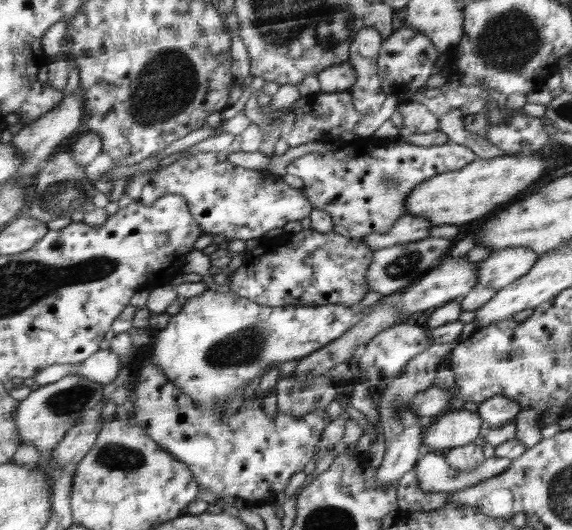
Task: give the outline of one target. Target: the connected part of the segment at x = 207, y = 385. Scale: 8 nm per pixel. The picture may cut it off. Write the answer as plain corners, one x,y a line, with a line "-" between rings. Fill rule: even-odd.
207,288
200,295
188,298
178,314
170,316
167,326
158,329
156,341
149,343
152,351
146,352
145,346
135,348
129,364
122,363
119,354
107,347
93,353
79,365
56,364
44,368
34,380
40,386
45,386
68,374
78,374
104,387
117,378
124,365
136,373
144,356
148,355
164,371
168,381
175,382
184,394
191,395
201,410
212,410
224,406
235,390
247,387
258,376
276,368
279,362
307,357
343,336
375,307
377,305
356,312
352,307
331,303
263,306
248,298

